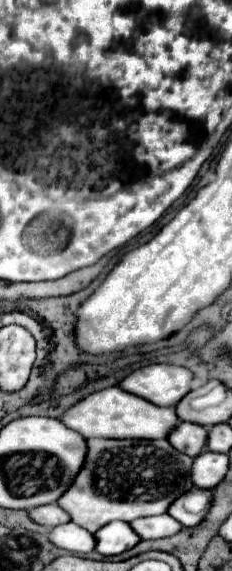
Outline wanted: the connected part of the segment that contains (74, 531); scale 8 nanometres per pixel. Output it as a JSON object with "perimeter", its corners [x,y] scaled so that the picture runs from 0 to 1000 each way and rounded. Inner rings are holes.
{"perimeter":[[[306,912],[228,923],[211,933],[211,947],[237,951],[237,958],[263,958],[315,968],[384,968],[409,961],[409,940]]]}

